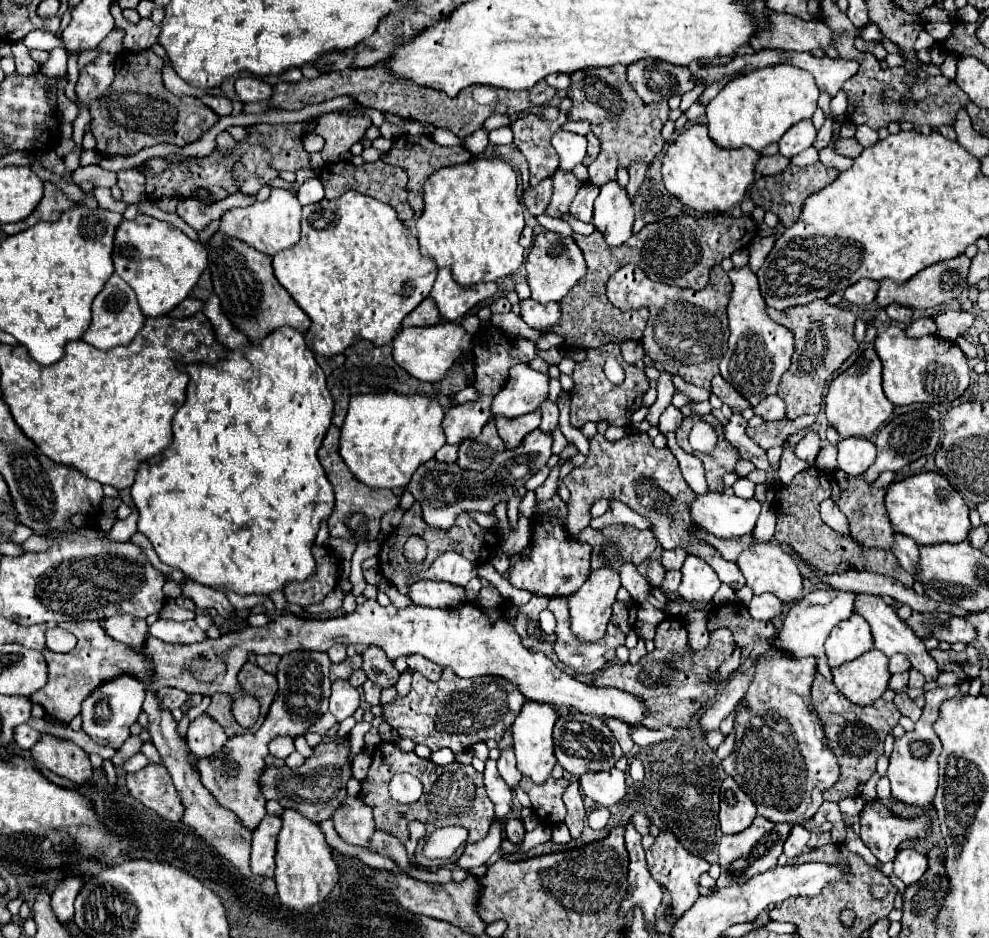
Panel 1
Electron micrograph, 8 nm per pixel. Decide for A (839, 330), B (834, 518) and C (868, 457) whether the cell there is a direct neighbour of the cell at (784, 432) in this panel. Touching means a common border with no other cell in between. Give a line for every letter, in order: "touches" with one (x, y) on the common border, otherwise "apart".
A: touches (799, 416)
B: apart
C: apart

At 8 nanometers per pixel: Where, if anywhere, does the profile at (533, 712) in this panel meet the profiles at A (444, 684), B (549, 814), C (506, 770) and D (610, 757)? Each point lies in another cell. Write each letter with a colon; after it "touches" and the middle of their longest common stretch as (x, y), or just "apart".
A: touches (517, 714)
B: touches (535, 782)
C: touches (516, 761)
D: touches (553, 739)

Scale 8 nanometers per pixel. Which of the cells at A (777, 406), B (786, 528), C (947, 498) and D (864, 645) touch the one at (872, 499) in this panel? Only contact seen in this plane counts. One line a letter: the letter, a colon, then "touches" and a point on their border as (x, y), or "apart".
A: apart
B: touches (867, 547)
C: touches (887, 513)
D: apart

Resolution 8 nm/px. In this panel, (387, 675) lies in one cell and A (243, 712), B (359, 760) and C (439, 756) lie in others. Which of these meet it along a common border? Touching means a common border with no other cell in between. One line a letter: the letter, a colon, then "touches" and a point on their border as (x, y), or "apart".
A: touches (383, 651)
B: apart
C: apart

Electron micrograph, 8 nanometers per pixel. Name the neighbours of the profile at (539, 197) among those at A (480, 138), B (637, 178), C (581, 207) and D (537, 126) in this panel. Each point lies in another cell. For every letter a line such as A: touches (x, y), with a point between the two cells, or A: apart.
A: apart
B: apart
C: apart
D: touches (540, 181)

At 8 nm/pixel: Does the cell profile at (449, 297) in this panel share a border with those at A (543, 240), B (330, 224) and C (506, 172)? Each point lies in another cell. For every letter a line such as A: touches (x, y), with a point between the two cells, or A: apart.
A: apart
B: touches (433, 282)
C: touches (464, 285)

